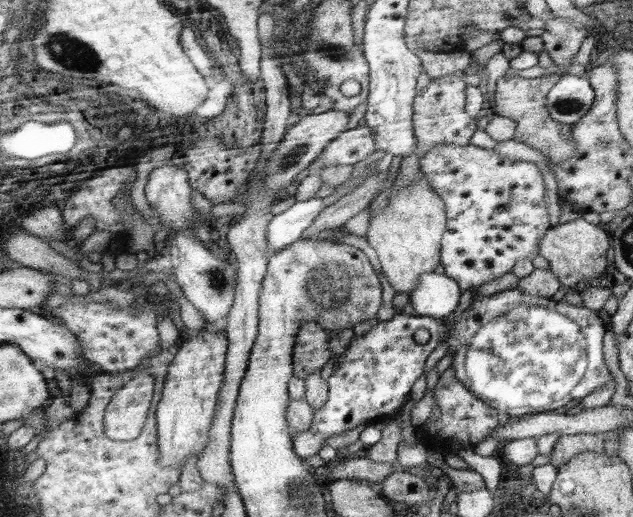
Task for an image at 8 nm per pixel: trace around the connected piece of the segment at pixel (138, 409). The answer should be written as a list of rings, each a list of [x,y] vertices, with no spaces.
[[[140,371],[111,399],[104,426],[112,439],[133,443],[142,433],[154,402],[152,381],[147,371]]]

